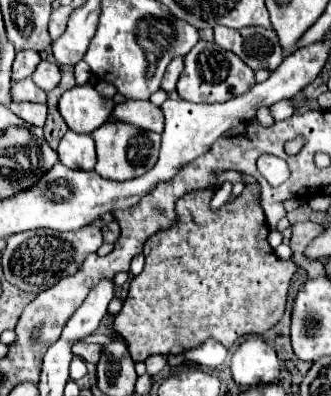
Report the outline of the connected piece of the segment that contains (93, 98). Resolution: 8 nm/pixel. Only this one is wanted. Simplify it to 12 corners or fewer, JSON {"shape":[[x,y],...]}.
{"shape":[[91,85],[65,91],[57,107],[71,131],[89,135],[113,105]]}

